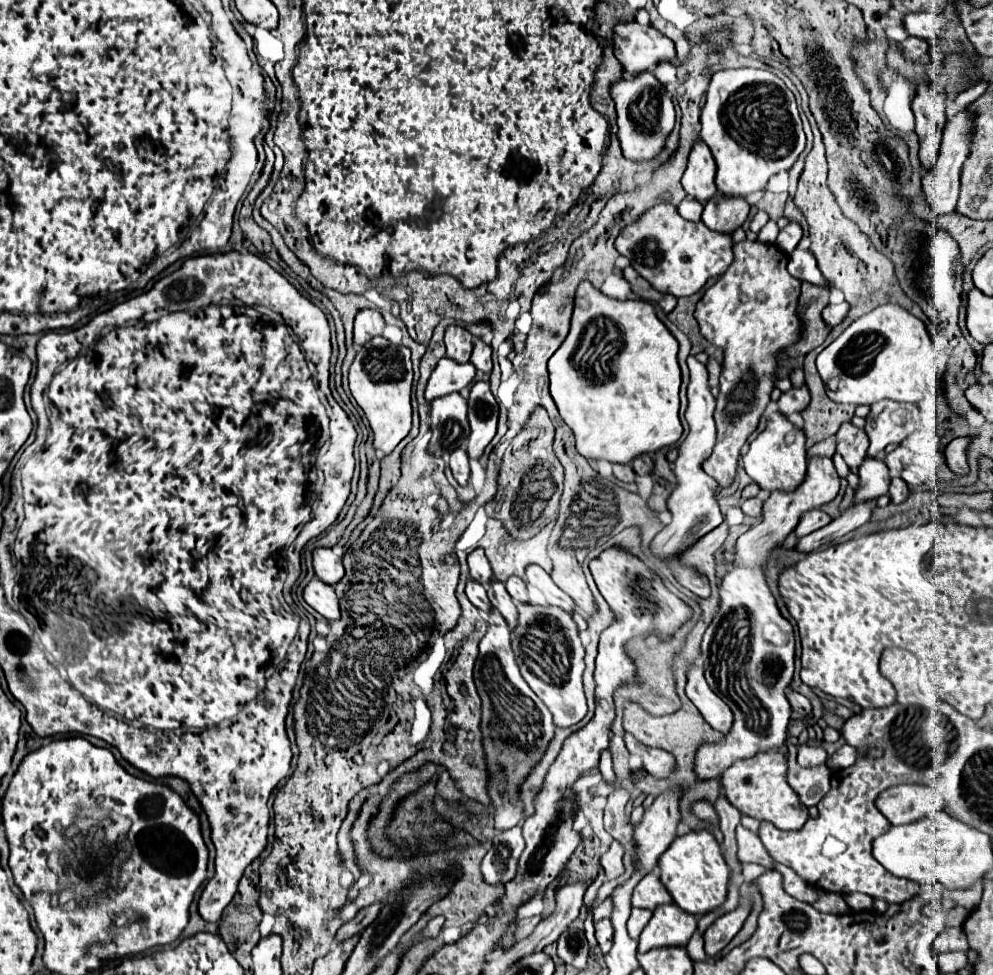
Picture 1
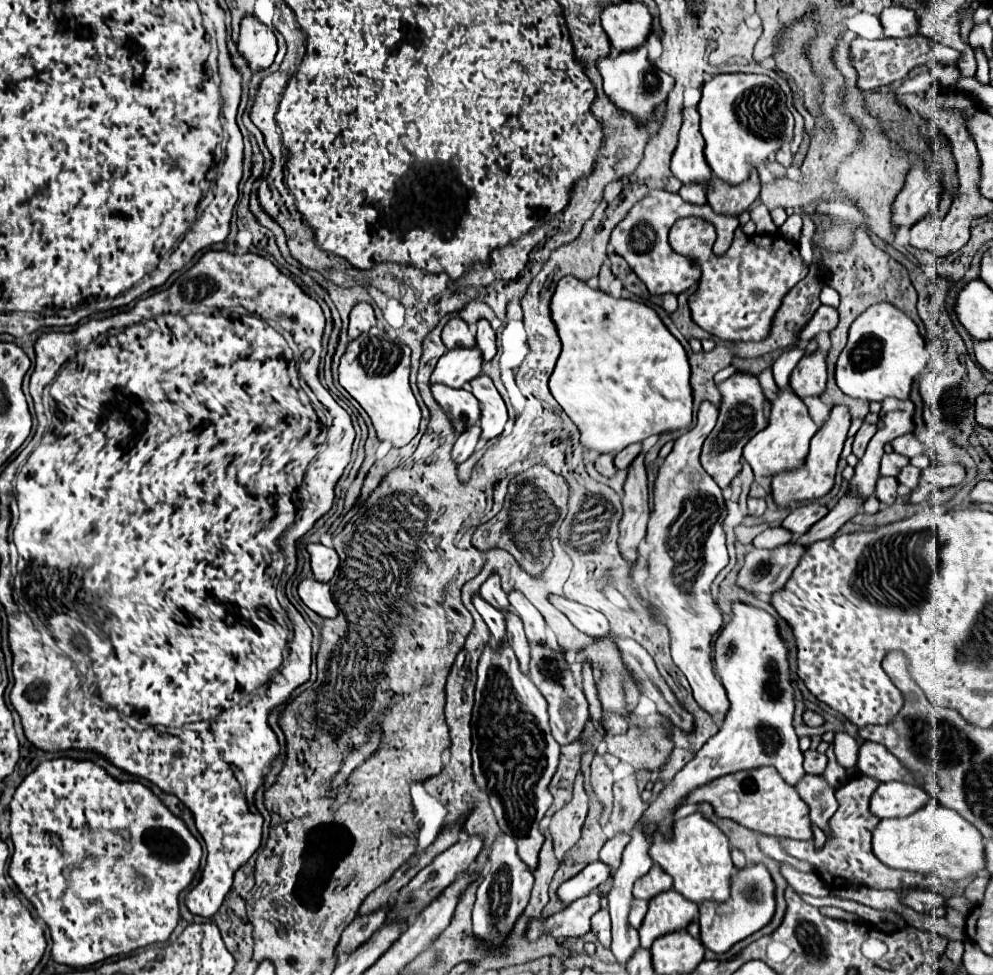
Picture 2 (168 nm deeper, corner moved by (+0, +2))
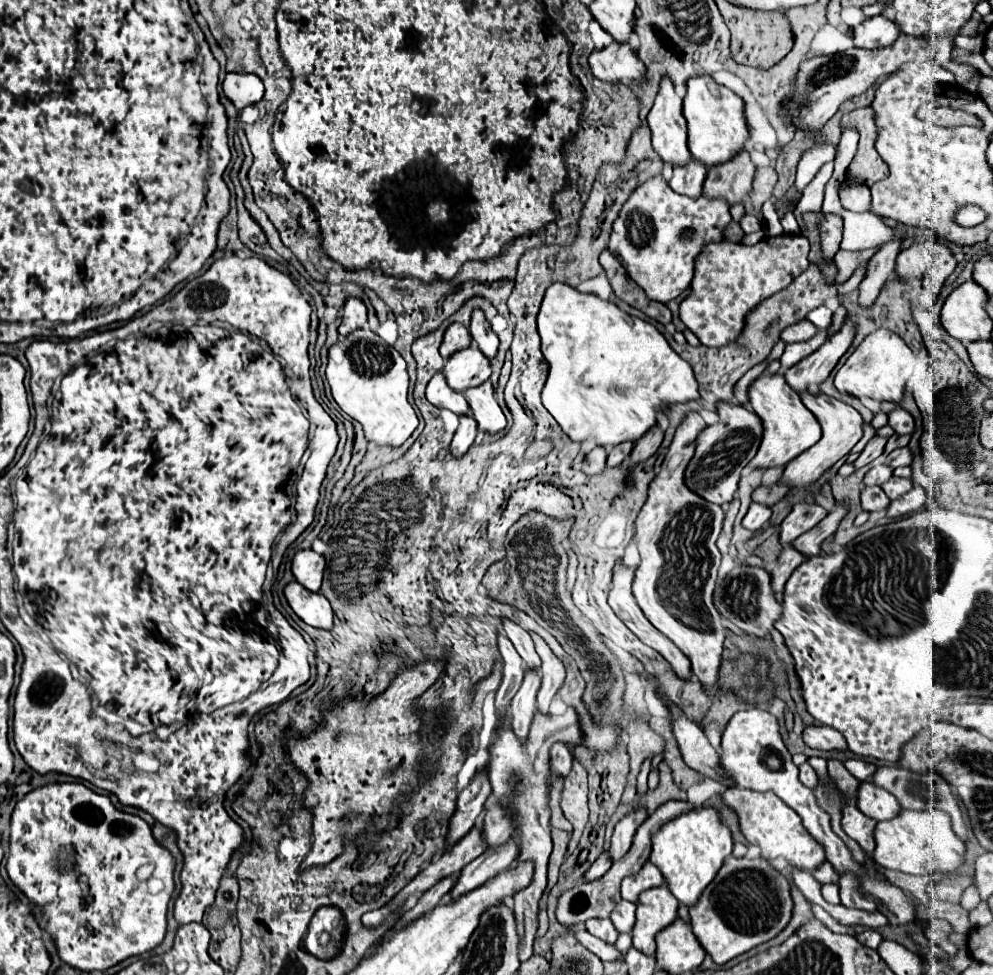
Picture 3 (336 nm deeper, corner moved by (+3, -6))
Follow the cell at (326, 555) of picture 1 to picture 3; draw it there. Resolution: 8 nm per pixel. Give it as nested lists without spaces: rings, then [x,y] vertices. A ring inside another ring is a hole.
[[[312,549],[298,551],[292,559],[292,573],[300,585],[310,591],[320,591],[322,575],[324,575],[324,557],[314,553]]]

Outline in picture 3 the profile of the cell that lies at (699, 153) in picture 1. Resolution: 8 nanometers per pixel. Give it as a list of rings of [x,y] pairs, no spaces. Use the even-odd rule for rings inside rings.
[[[662,75],[656,101],[648,113],[648,127],[652,131],[652,145],[668,163],[688,163],[690,151],[686,147],[686,119],[682,115],[682,99],[674,91],[672,81]]]

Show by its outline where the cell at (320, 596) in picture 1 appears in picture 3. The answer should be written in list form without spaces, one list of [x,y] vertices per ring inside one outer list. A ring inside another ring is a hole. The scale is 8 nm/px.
[[[292,581],[284,589],[286,601],[292,611],[306,623],[318,629],[332,629],[332,607],[322,593],[312,593],[298,581]]]

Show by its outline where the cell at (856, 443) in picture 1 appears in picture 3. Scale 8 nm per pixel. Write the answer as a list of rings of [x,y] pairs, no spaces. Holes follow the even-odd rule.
[[[872,437],[870,441],[868,441],[868,445],[864,447],[864,451],[860,453],[860,457],[854,461],[854,465],[856,465],[856,469],[860,469],[860,467],[864,467],[864,465],[868,465],[870,461],[874,461],[876,457],[880,457],[882,453],[884,453],[884,445],[886,445],[886,437]]]

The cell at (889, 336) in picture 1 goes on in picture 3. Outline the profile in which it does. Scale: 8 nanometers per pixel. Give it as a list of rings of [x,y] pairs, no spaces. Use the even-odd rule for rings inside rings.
[[[878,329],[870,333],[866,341],[862,341],[862,345],[848,357],[844,367],[840,367],[834,385],[840,393],[848,393],[852,397],[870,397],[878,401],[900,403],[906,379],[910,377],[912,363],[914,363],[914,353],[910,351],[910,347],[896,333]]]

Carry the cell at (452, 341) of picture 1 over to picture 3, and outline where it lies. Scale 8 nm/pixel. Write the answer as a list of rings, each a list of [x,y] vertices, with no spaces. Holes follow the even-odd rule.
[[[452,323],[446,333],[444,333],[444,341],[440,345],[440,355],[444,359],[452,357],[456,351],[462,351],[466,347],[470,347],[472,343],[472,337],[470,337],[470,331],[462,325],[462,323]]]

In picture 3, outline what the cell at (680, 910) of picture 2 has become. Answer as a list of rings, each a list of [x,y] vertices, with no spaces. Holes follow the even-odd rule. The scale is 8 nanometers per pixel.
[[[668,885],[644,891],[638,897],[638,901],[636,901],[636,923],[634,923],[634,929],[632,929],[632,943],[634,943],[634,947],[638,951],[646,953],[646,955],[654,955],[656,953],[654,935],[658,931],[662,931],[664,927],[668,927],[676,917],[678,917],[678,899],[670,893]]]

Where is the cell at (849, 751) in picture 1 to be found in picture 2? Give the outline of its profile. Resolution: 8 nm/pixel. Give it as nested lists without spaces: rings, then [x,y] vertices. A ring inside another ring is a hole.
[[[865,741],[859,747],[857,769],[863,775],[875,777],[879,781],[905,781],[905,783],[913,783],[915,785],[913,775],[881,743]]]

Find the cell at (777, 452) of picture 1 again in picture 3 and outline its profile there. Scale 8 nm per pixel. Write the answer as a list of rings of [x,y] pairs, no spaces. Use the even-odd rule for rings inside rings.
[[[762,373],[756,381],[750,383],[748,399],[750,399],[750,405],[752,405],[754,413],[760,417],[762,429],[764,429],[758,453],[748,463],[750,467],[768,469],[768,467],[786,465],[820,439],[820,425],[816,423],[814,415],[802,405],[798,393],[788,387],[788,383],[782,375]]]

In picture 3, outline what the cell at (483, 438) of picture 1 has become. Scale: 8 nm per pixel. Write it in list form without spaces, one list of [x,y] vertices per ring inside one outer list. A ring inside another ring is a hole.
[[[490,381],[468,389],[466,401],[472,409],[472,417],[478,421],[478,427],[488,433],[498,433],[506,427],[506,417],[494,397],[494,387]]]

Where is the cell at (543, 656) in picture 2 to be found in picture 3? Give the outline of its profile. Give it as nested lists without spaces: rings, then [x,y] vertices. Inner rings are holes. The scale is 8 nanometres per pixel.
[[[556,743],[550,749],[550,773],[552,773],[552,781],[556,777],[566,777],[570,773],[572,767],[572,753],[568,751],[568,747],[564,743]]]

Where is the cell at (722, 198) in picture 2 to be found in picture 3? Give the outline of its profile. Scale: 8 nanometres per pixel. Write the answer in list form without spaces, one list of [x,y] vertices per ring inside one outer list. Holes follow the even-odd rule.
[[[740,151],[738,155],[734,155],[734,159],[708,169],[708,177],[704,181],[704,195],[724,197],[730,205],[740,203],[752,189],[754,171],[756,167],[750,159],[750,153]]]

